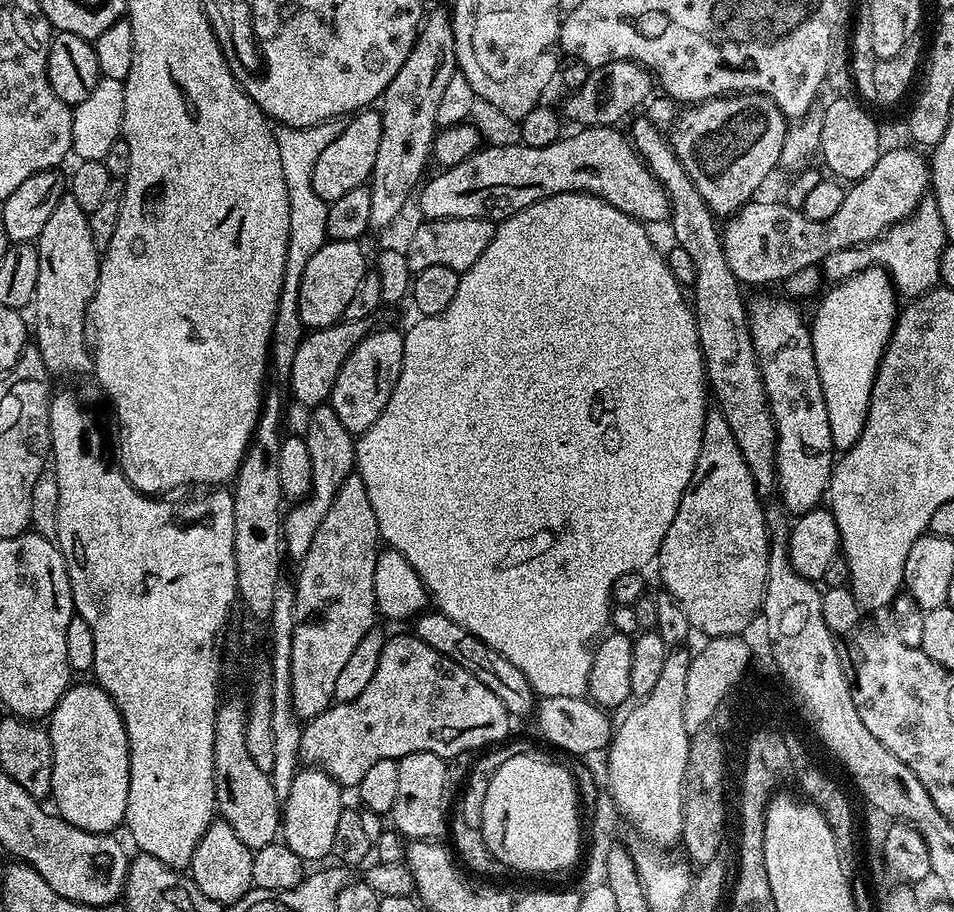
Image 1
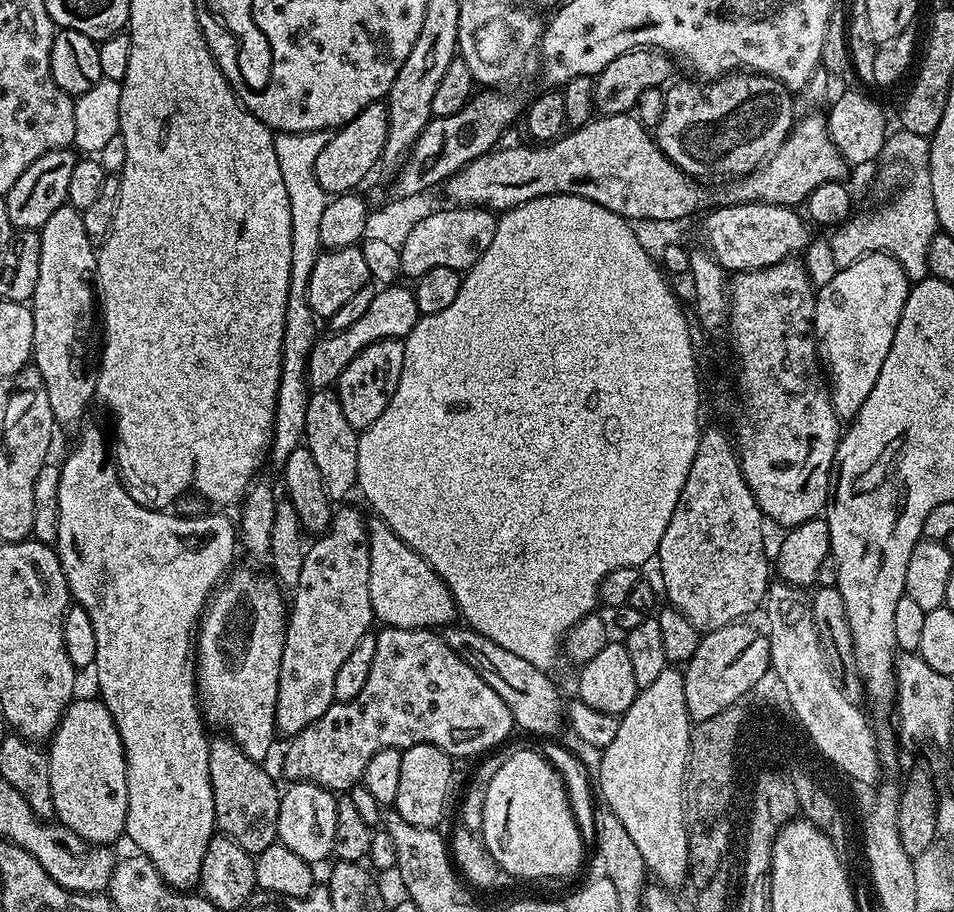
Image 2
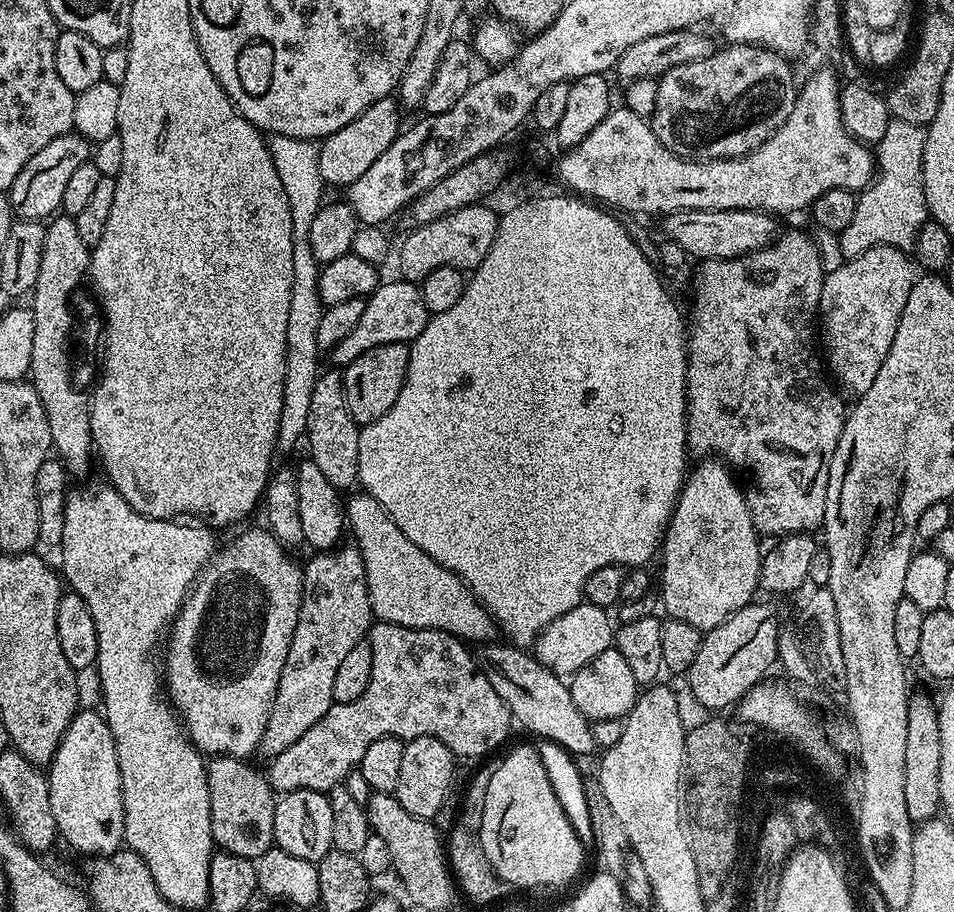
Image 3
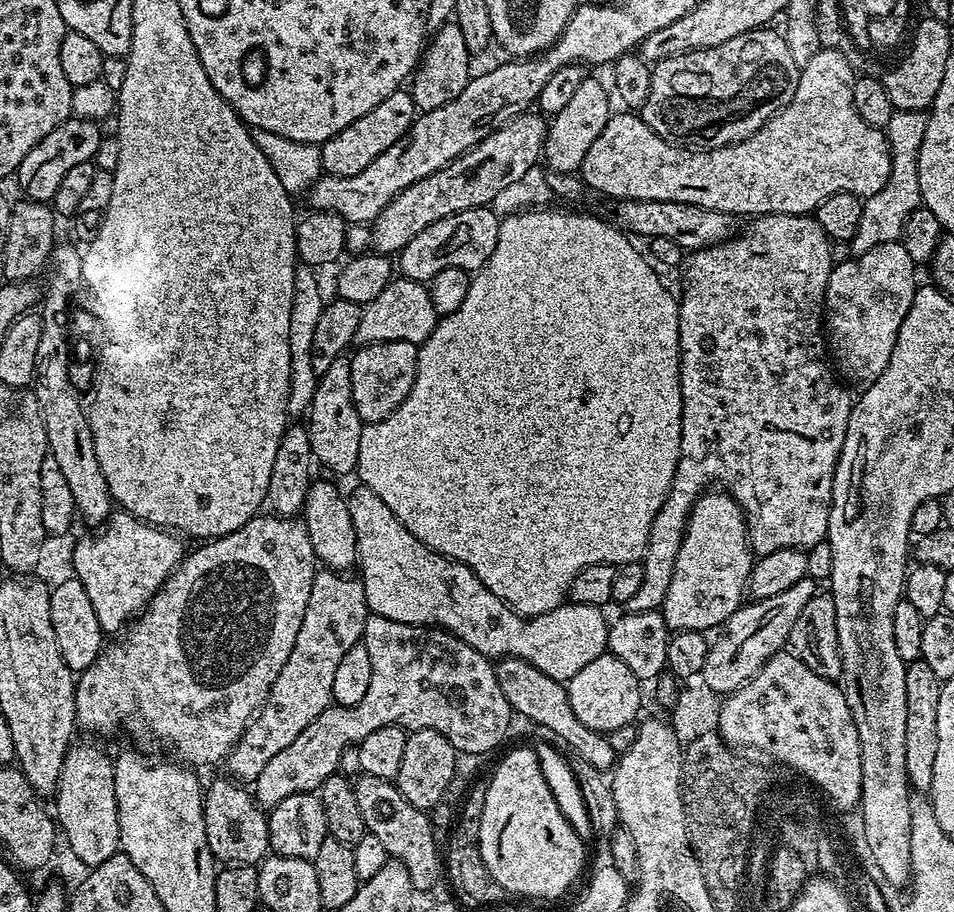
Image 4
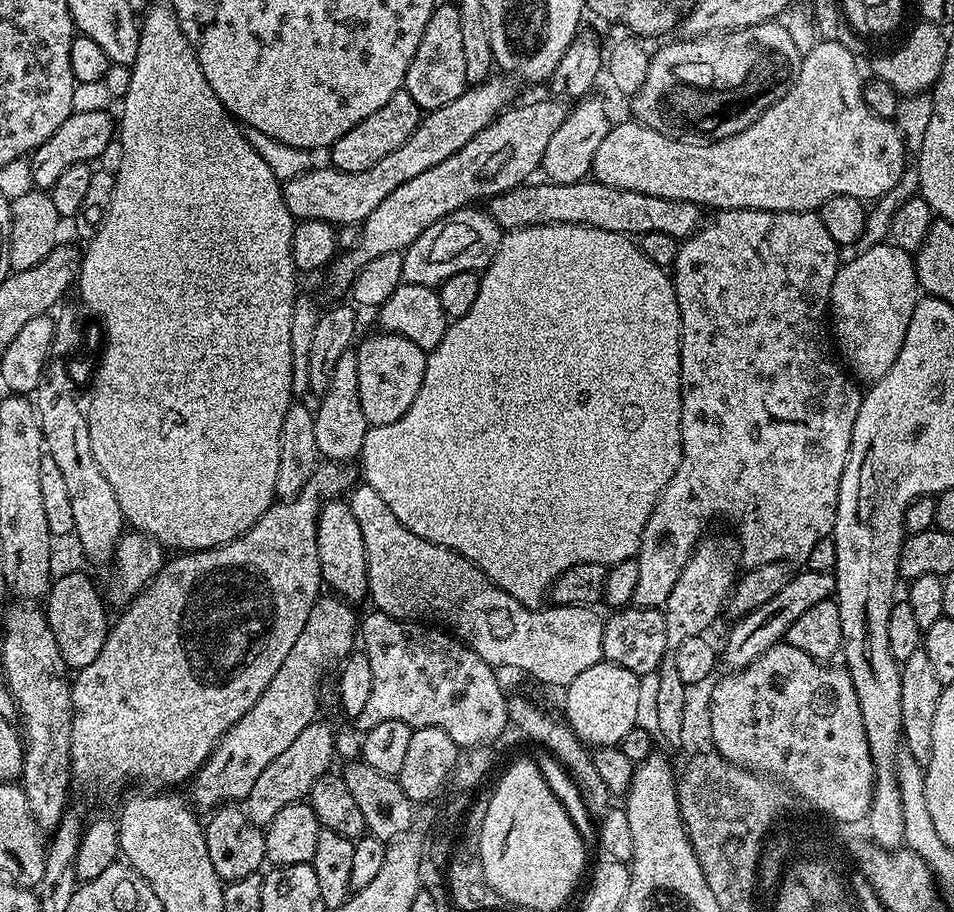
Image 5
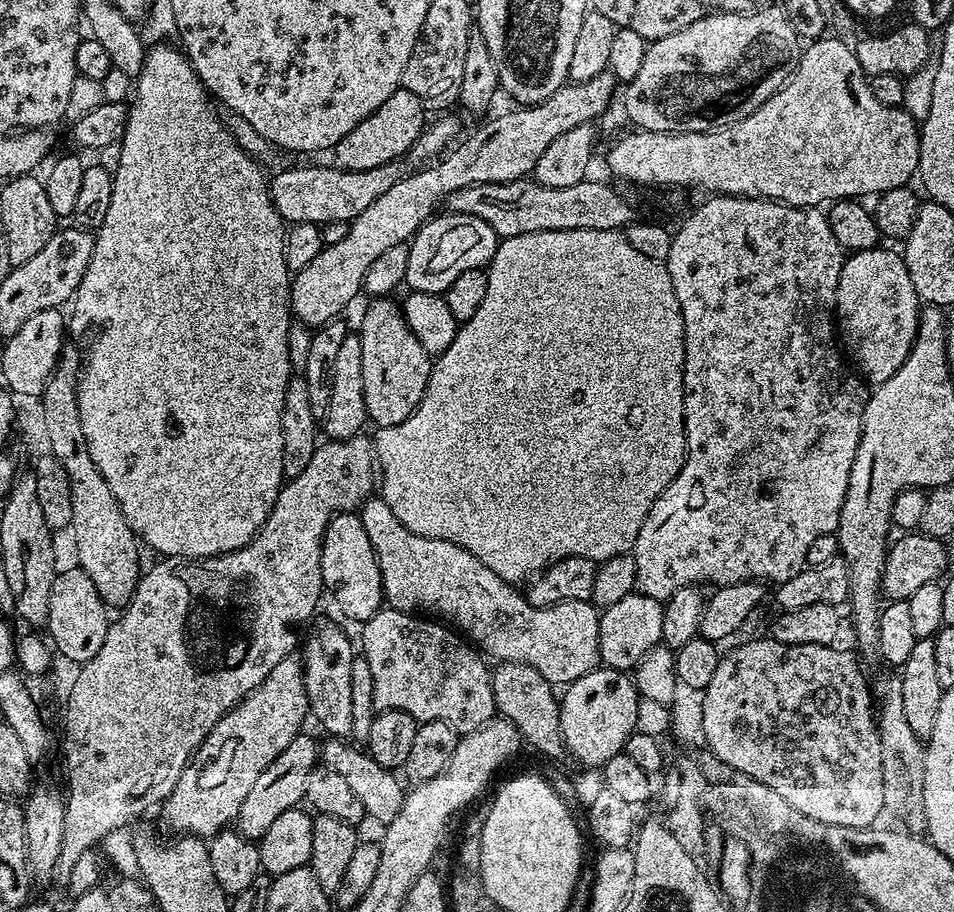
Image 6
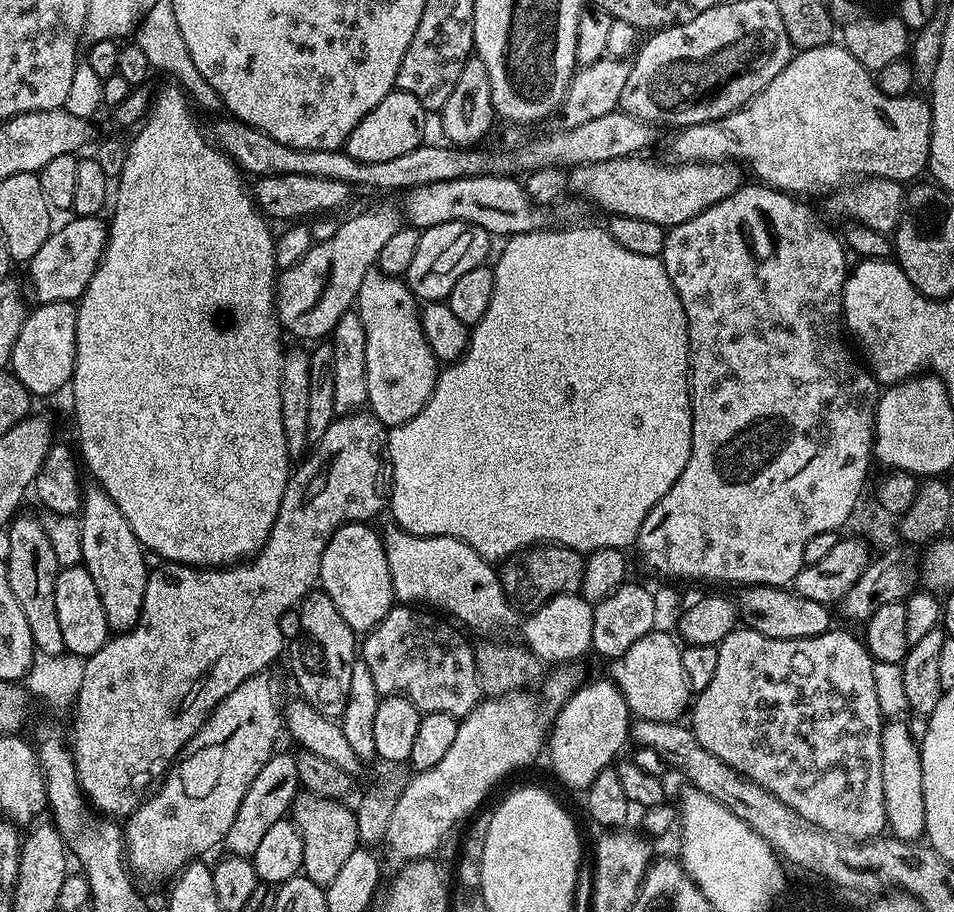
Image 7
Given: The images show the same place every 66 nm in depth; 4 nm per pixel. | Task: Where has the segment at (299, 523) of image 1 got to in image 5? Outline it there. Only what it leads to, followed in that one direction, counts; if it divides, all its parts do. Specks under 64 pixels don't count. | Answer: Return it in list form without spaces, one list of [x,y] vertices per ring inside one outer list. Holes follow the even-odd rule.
[[[346,351],[342,358],[338,358],[338,363],[334,365],[334,378],[330,378],[330,386],[319,400],[320,405],[314,408],[314,435],[318,438],[321,457],[328,462],[353,461],[359,457],[370,427],[358,398],[358,358],[355,351]]]

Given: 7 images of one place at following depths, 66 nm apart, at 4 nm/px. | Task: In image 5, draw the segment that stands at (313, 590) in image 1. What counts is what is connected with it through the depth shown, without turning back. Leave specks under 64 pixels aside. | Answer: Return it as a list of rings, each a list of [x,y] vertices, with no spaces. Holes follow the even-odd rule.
[[[335,594],[321,595],[314,602],[306,626],[302,626],[302,634],[298,634],[298,642],[294,642],[290,654],[286,654],[286,662],[278,666],[278,674],[270,678],[270,686],[266,686],[262,698],[226,730],[204,767],[191,781],[193,801],[196,799],[207,810],[229,802],[247,801],[254,782],[258,782],[258,774],[262,774],[282,750],[287,750],[306,726],[314,723],[320,708],[320,679],[353,651],[352,639],[355,641],[358,636],[358,616],[352,613],[352,608],[349,601]]]

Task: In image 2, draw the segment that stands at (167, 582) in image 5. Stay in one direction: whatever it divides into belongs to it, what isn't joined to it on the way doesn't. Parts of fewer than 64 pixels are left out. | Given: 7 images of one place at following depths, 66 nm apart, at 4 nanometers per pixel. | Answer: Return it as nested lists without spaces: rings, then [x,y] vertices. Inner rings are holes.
[[[238,568],[225,575],[219,587],[208,597],[204,613],[200,615],[194,633],[196,690],[205,721],[209,725],[217,724],[220,730],[227,733],[232,743],[237,744],[246,754],[246,758],[264,762],[272,752],[272,743],[278,740],[278,674],[284,649],[284,631],[288,629],[289,609],[286,607],[285,593],[271,575],[255,576],[248,568]]]

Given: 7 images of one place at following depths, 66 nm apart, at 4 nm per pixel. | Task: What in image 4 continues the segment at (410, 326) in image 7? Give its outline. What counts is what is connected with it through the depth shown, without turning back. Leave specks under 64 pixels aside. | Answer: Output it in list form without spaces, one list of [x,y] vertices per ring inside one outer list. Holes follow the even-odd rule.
[[[378,342],[357,347],[351,353],[352,397],[354,406],[365,424],[378,422],[382,418],[394,414],[394,410],[398,410],[398,406],[402,406],[406,394],[410,394],[410,386],[414,386],[417,351],[417,345],[410,342]]]

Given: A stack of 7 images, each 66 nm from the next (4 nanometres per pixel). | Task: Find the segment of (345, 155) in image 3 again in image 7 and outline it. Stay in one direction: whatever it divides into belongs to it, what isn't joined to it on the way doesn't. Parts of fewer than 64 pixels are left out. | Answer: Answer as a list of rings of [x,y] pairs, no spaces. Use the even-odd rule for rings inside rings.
[[[394,90],[354,126],[354,130],[348,136],[346,151],[350,158],[358,162],[390,162],[390,158],[398,158],[401,154],[410,154],[410,150],[419,148],[425,143],[424,116],[426,109],[414,94],[406,94]]]

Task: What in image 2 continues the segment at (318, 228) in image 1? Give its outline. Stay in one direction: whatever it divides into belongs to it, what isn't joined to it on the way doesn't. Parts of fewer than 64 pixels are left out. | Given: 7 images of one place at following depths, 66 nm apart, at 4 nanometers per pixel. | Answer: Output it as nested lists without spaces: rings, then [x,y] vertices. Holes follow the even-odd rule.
[[[276,132],[274,154],[278,154],[278,170],[282,170],[282,183],[290,198],[290,290],[286,298],[286,324],[282,338],[282,368],[278,382],[278,398],[272,423],[272,443],[266,460],[276,474],[283,473],[284,463],[295,448],[301,447],[306,426],[306,406],[310,395],[310,385],[306,379],[306,365],[312,347],[316,345],[318,317],[308,305],[308,283],[310,270],[318,262],[322,251],[318,238],[318,225],[322,213],[326,211],[330,196],[318,186],[314,178],[314,162],[322,154],[329,133],[323,132]]]

